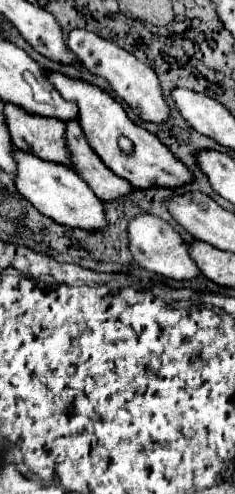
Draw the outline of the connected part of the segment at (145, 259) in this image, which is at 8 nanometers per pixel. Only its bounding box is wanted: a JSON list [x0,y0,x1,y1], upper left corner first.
[128,214,200,280]

